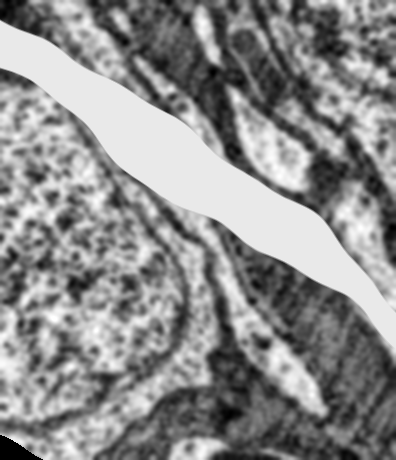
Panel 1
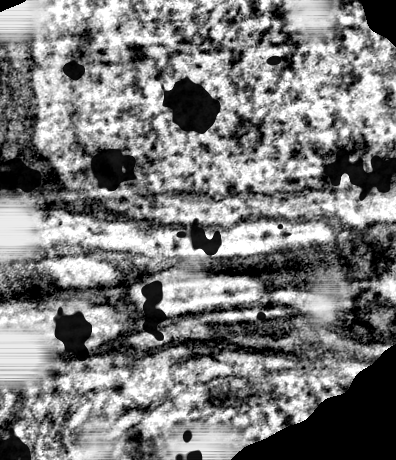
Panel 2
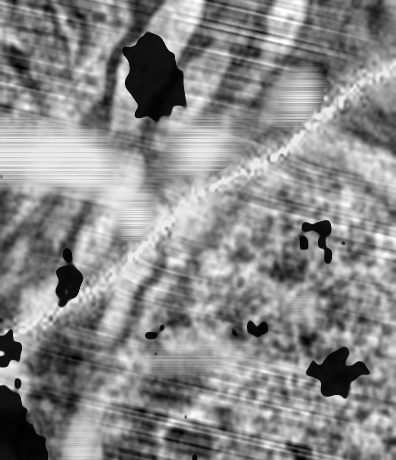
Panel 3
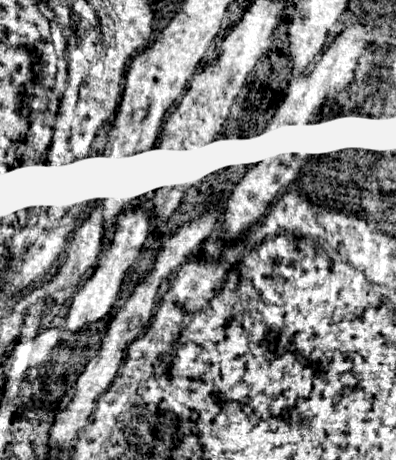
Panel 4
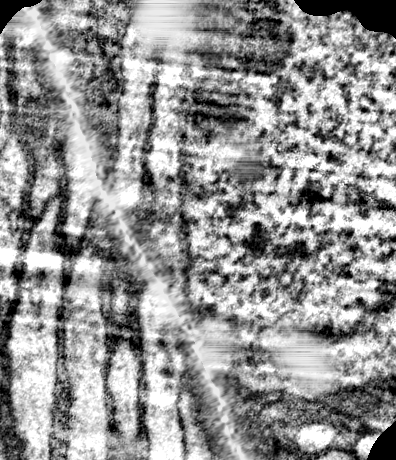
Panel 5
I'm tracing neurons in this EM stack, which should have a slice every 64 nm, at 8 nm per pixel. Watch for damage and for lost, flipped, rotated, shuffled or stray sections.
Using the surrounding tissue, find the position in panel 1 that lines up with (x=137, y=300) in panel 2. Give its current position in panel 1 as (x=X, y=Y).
(x=293, y=173)

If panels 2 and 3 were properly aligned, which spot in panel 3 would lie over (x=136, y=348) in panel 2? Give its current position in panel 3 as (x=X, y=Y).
(x=94, y=109)

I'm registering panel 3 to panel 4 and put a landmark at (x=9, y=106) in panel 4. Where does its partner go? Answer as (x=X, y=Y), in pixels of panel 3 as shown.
(x=0, y=110)

